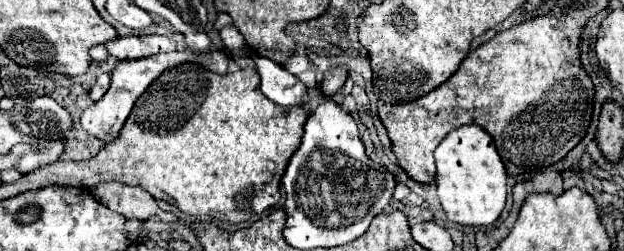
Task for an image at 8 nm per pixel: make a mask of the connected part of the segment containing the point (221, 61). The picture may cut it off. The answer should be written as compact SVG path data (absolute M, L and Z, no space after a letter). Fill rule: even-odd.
M211 50L207 54L193 54L193 52L169 52L169 54L157 54L157 56L149 56L149 58L141 58L141 60L123 60L123 62L117 62L117 66L113 68L111 72L111 86L107 90L107 94L91 104L89 108L83 110L81 114L81 126L87 134L91 136L97 136L99 140L103 142L111 142L117 138L121 126L125 124L127 116L131 114L131 108L135 104L135 100L145 92L145 88L167 68L173 68L177 66L179 62L199 62L199 64L205 64L205 68L213 70L213 72L227 72L227 62L229 62L229 56L221 50Z

